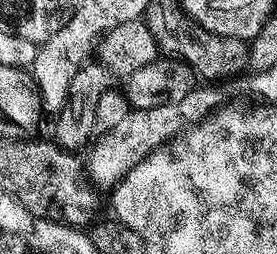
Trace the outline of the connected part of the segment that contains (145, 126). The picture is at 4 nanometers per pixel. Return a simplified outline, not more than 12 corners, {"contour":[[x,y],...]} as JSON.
{"contour":[[196,85],[177,104],[132,108],[98,135],[86,177],[104,192],[228,101]]}

